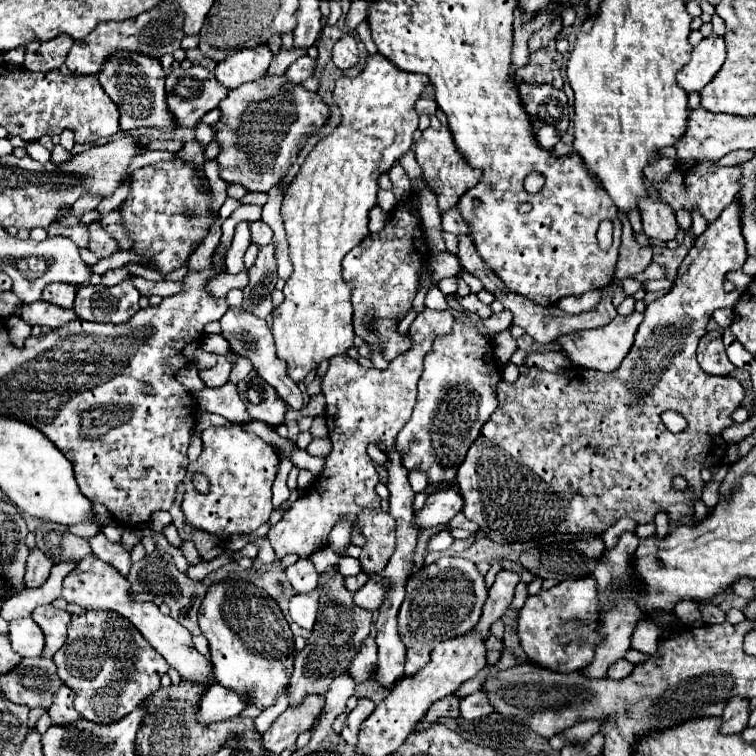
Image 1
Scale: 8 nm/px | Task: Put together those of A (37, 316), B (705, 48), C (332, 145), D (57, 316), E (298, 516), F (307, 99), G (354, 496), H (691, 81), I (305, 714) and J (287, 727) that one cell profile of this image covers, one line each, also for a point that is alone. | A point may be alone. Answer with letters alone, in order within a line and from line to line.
A D
B H
C
E G
F
I J

